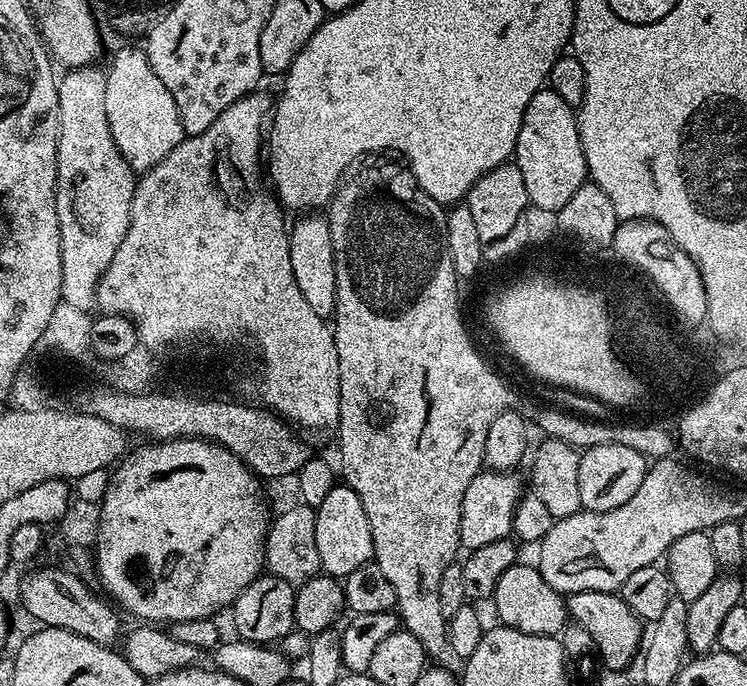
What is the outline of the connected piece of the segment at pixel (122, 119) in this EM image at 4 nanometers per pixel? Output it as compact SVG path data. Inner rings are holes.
M143 47L118 49L112 65L107 65L106 71L106 120L110 134L132 171L143 174L158 162L162 162L162 158L166 158L166 154L170 154L174 146L183 142L186 133L180 121L180 111L174 98L170 98L170 90L166 90L166 86L162 86L162 81L158 79L158 74L154 74L154 66L150 66L147 51Z

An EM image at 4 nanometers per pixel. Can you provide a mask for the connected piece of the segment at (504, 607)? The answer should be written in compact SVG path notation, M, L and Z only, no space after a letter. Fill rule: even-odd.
M517 562L510 565L502 578L498 578L498 586L491 603L496 604L496 612L500 615L499 623L503 627L522 630L526 634L559 637L560 631L570 620L565 597L558 590L554 590L531 563L528 565Z

